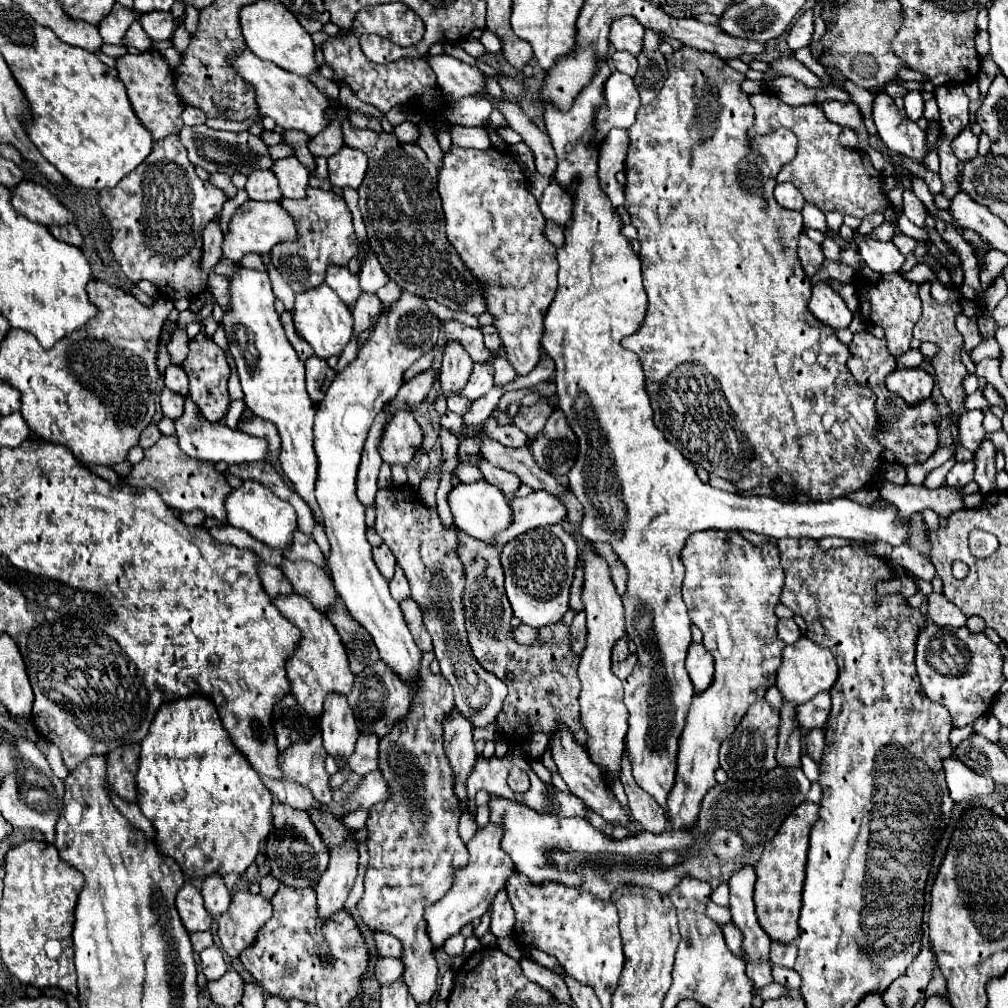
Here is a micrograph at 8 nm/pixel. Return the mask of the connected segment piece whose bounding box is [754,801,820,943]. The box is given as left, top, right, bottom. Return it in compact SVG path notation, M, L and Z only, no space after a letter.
M804 801L798 805L780 825L776 837L764 845L764 853L760 861L754 865L756 871L756 889L754 903L756 915L762 929L770 935L772 941L792 943L798 939L798 917L802 907L802 885L804 885L804 867L806 867L806 851L810 829L818 819L818 803Z

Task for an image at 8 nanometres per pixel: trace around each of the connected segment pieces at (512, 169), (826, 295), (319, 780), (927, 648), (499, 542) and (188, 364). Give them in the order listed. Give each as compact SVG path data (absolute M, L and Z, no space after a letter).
M456 145L450 147L450 151L446 151L442 155L442 167L438 171L438 193L440 193L440 199L442 199L442 209L444 209L444 223L446 223L446 237L450 241L450 245L456 249L456 253L460 255L460 259L464 261L466 269L472 269L472 277L476 275L476 281L482 285L484 289L484 299L486 299L486 305L488 305L488 313L494 317L492 325L496 327L496 333L500 335L502 339L502 345L506 349L506 359L508 363L514 367L516 375L528 375L540 361L540 355L542 355L542 349L540 349L540 337L544 333L544 315L548 313L548 305L550 303L544 303L544 287L546 289L552 289L556 287L556 273L558 273L558 263L556 263L556 247L544 239L544 217L540 213L540 207L538 207L538 201L536 197L530 193L530 185L528 185L528 177L524 177L518 161L506 153L506 151L500 151L500 149L494 149L494 147L488 147L486 151L480 151L480 149L460 149Z
M820 281L818 285L812 287L808 309L818 321L830 325L832 329L844 329L852 321L852 311L846 307L844 299L826 281Z
M318 729L312 741L296 741L296 745L280 751L278 763L285 778L306 787L319 802L329 805L332 802L332 793L329 788L330 775L324 767L326 755L328 753L322 745Z
M934 625L934 633L928 629L930 627L922 629L916 641L916 669L918 669L922 689L930 701L936 701L948 709L954 727L972 725L978 717L990 711L1000 685L1006 681L1002 675L1002 653L998 645L994 645L984 633L970 633L968 627L954 629L954 627Z
M532 491L524 499L512 497L510 505L512 505L512 525L508 525L508 529L504 529L504 533L498 533L496 541L492 541L492 545L498 549L506 545L510 539L516 539L518 535L526 533L528 529L554 525L564 521L566 517L564 505L556 497L542 491Z
M200 332L189 342L188 357L182 363L182 369L186 371L186 375L190 379L192 401L200 407L202 415L212 423L222 421L226 417L226 411L230 405L230 397L228 397L228 389L226 389L228 379L230 379L230 365L226 361L224 351L206 333Z

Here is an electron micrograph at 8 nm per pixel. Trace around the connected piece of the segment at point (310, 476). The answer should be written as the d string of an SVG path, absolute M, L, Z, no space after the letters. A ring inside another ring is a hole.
M242 267L240 273L232 279L232 303L230 311L222 317L222 325L228 333L230 351L236 361L236 371L244 391L244 403L252 413L276 425L282 441L280 467L292 481L294 491L310 505L314 519L322 525L322 513L314 497L314 485L318 477L318 461L312 447L316 405L306 393L304 363L296 357L296 351L284 335L284 327L278 313L274 311L272 297L268 295L268 283L268 273ZM262 309L266 309L266 315L262 315Z

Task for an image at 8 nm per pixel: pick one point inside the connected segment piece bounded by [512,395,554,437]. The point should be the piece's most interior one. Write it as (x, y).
(531, 420)

